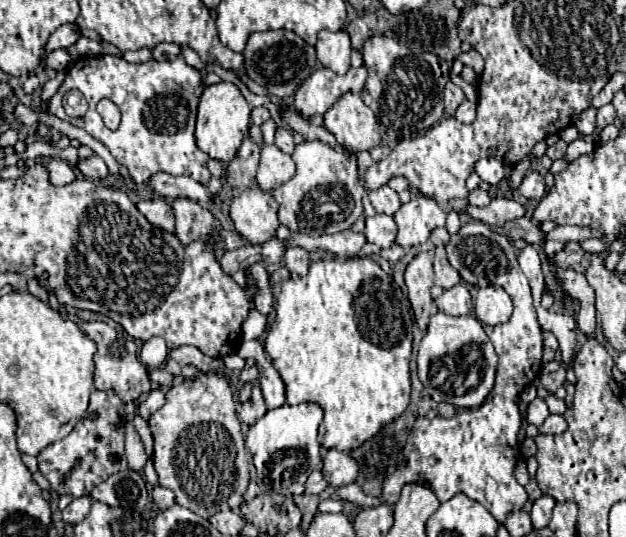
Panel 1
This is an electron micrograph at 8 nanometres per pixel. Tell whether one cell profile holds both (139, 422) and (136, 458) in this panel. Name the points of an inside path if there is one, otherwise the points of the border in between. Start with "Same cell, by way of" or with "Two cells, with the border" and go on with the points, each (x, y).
Two cells, with the border (133, 422), (133, 425), (135, 426), (135, 431), (137, 431), (139, 437), (143, 440), (146, 454), (149, 457)

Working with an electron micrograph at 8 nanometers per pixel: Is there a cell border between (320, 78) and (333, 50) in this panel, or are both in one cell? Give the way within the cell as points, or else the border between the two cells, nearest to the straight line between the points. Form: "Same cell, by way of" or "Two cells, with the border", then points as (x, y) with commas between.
Two cells, with the border (319, 66), (331, 69), (331, 71), (334, 71), (335, 73), (337, 73), (337, 75), (345, 75), (345, 73), (347, 73), (347, 71), (352, 66)

